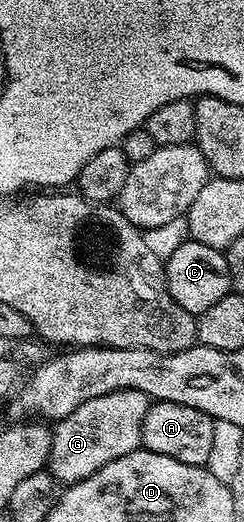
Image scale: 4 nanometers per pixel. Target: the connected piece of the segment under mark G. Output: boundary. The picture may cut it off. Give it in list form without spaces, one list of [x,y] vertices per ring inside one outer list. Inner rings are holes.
[[[112,390],[109,394],[95,396],[87,404],[79,404],[71,416],[60,419],[52,427],[53,439],[47,470],[61,484],[81,482],[99,472],[107,464],[127,456],[141,446],[143,420],[147,416],[151,399],[142,390]]]

